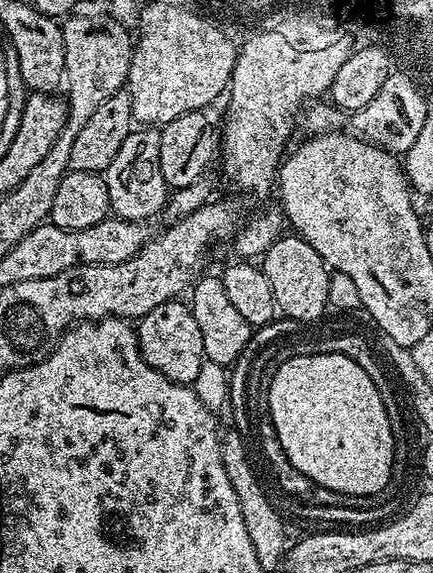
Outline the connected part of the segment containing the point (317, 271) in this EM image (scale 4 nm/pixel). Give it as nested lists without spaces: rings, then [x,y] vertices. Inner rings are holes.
[[[284,234],[279,239],[274,240],[262,255],[261,267],[265,278],[269,278],[269,287],[273,290],[276,309],[282,315],[284,312],[291,320],[315,320],[323,311],[328,311],[327,299],[329,298],[331,272],[321,258],[321,254],[317,254],[317,250],[313,250],[313,246],[309,246],[309,242],[302,240],[298,234]]]

